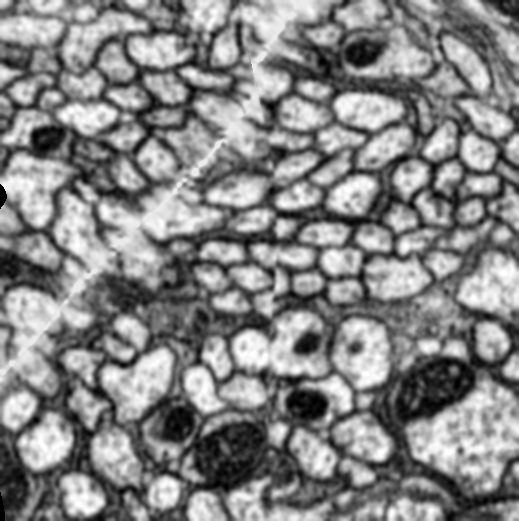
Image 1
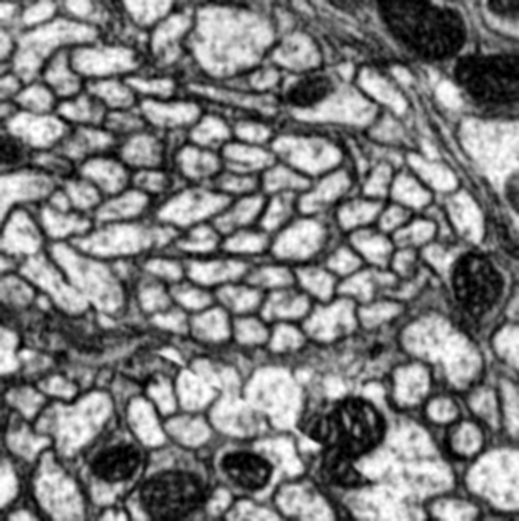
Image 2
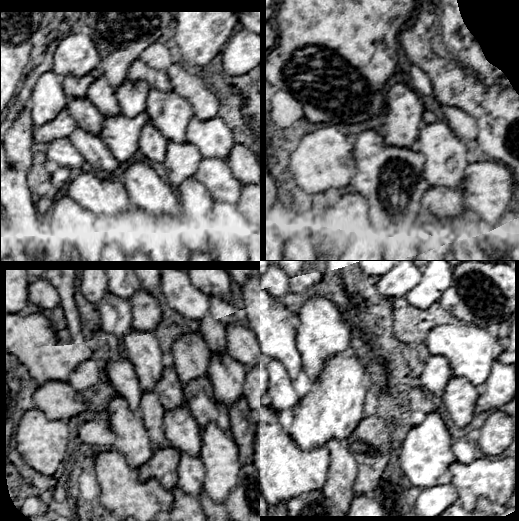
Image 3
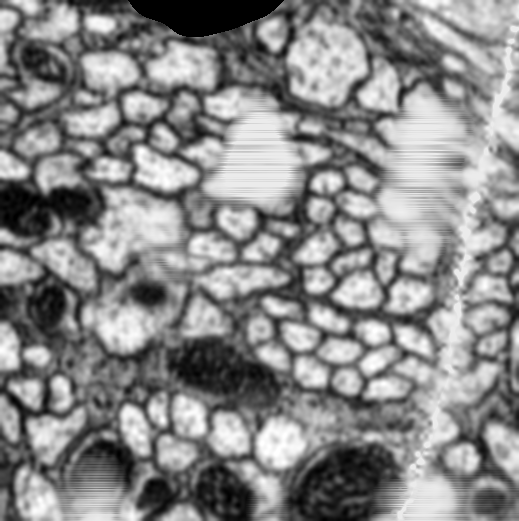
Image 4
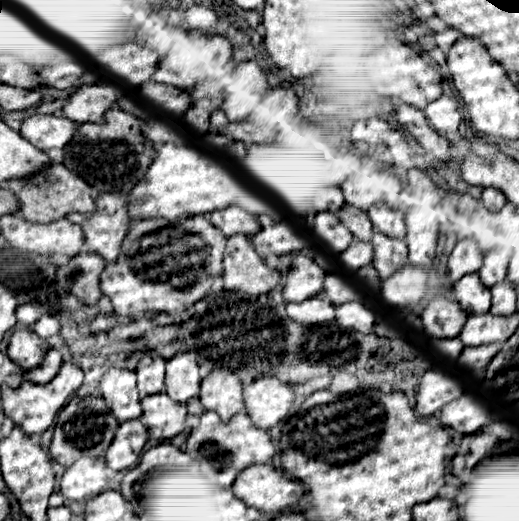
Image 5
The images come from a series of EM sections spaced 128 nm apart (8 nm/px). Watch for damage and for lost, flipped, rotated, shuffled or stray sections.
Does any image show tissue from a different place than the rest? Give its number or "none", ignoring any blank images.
none

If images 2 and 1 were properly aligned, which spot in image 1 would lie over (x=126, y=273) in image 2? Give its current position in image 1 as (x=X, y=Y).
(x=204, y=255)

